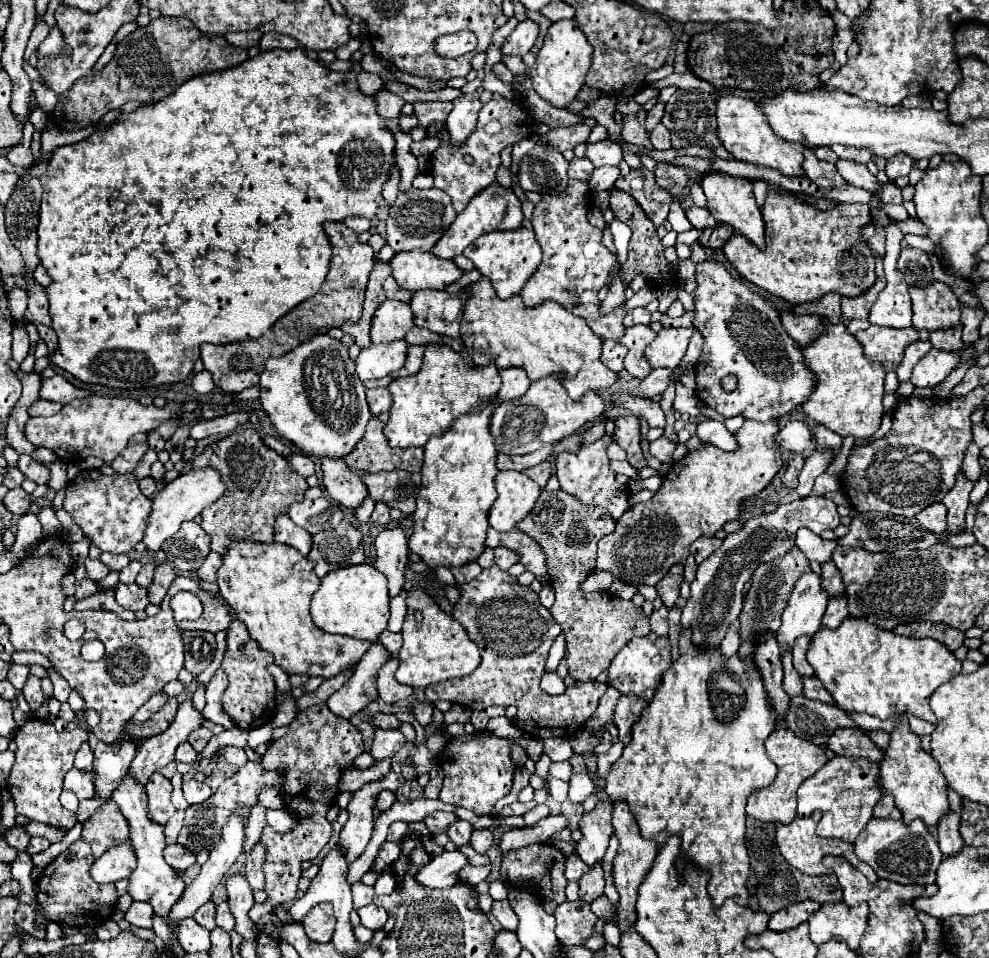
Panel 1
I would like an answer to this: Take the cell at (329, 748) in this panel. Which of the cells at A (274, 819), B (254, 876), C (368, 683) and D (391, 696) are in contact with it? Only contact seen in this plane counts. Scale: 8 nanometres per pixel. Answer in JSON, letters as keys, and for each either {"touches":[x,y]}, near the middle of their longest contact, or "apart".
{"A":{"touches":[294,824]},"B":{"touches":[263,862]},"C":{"touches":[334,713]},"D":"apart"}

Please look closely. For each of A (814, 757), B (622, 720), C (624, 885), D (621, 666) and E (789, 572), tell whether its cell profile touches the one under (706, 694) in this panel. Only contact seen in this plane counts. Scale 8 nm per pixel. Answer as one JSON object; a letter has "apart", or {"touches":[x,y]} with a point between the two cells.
{"A":{"touches":[776,772]},"B":{"touches":[634,724]},"C":{"touches":[637,822]},"D":{"touches":[659,682]},"E":{"touches":[744,658]}}

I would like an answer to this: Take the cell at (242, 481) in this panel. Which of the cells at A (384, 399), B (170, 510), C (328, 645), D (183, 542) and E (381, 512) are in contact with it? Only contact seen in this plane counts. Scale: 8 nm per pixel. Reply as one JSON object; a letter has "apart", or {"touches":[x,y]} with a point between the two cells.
{"A":"apart","B":{"touches":[221,478]},"C":{"touches":[247,540]},"D":{"touches":[206,535]},"E":"apart"}

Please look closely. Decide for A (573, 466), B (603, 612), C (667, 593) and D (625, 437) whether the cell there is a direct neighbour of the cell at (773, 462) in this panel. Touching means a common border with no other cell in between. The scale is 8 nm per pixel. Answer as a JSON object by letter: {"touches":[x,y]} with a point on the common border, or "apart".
{"A":{"touches":[623,513]},"B":{"touches":[599,541]},"C":{"touches":[667,571]},"D":"apart"}

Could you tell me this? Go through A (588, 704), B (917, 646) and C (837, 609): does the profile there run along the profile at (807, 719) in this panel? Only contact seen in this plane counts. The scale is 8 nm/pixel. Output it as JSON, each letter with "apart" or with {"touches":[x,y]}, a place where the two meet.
{"A":"apart","B":{"touches":[840,708]},"C":"apart"}

